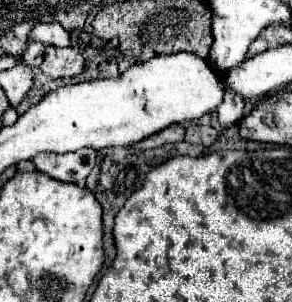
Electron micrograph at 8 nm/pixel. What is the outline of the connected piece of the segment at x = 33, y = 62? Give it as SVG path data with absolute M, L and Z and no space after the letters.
M28 39L27 49L24 50L21 59L30 66L39 67L44 57L45 46L43 43Z

